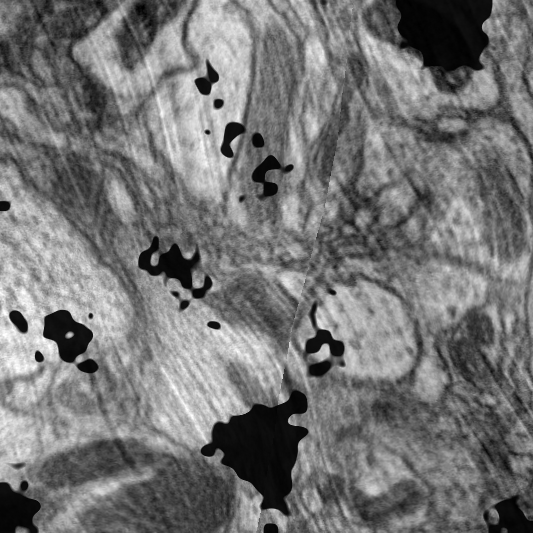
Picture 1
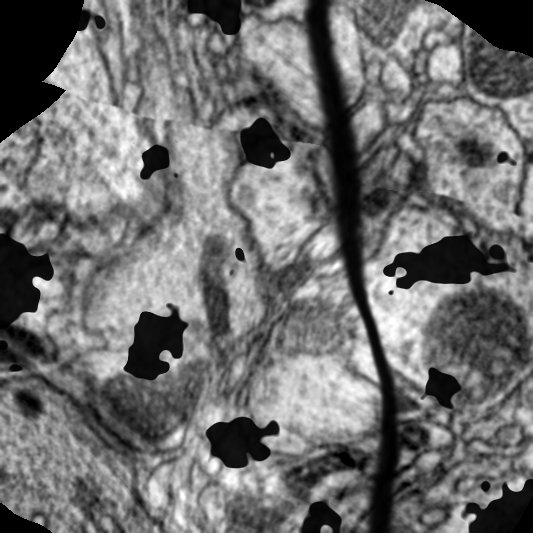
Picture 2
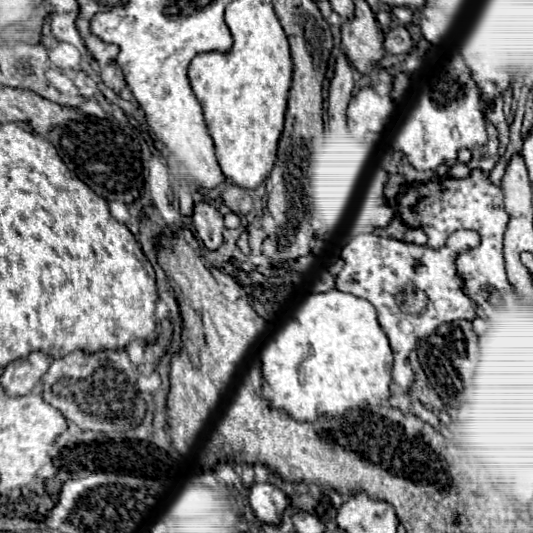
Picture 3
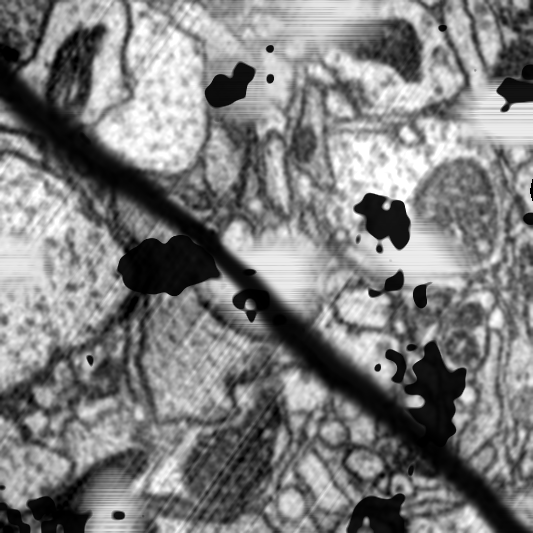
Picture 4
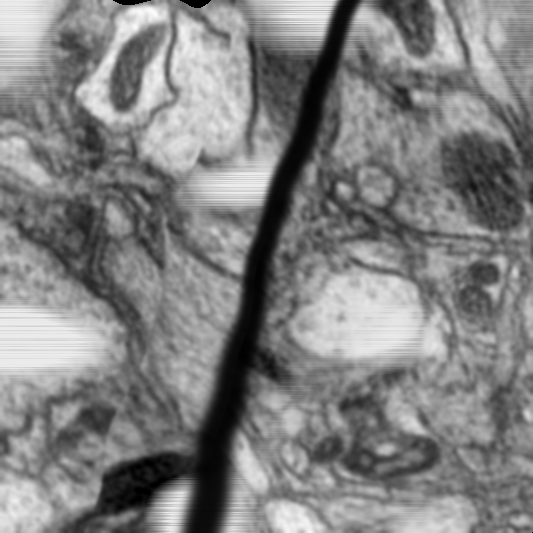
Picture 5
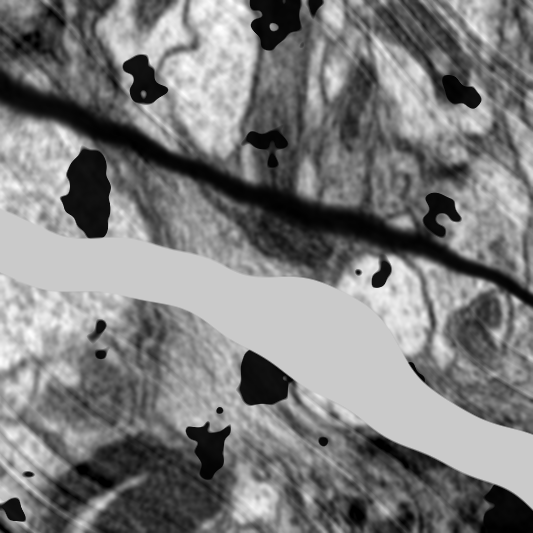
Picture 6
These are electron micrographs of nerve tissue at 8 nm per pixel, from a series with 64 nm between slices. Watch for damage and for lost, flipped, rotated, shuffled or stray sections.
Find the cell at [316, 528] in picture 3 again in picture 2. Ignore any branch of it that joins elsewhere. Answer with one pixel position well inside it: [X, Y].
[213, 503]

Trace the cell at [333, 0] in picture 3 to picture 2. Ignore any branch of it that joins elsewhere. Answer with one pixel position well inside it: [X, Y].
[396, 81]

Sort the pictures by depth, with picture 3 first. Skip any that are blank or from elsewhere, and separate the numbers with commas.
3, 6, 1, 5, 4, 2

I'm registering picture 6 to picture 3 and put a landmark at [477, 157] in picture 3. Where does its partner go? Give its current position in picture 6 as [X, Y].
[488, 145]

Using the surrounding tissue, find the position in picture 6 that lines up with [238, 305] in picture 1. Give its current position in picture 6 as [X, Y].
[276, 229]

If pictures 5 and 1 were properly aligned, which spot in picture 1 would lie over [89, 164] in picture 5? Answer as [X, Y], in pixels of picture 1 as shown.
[87, 123]

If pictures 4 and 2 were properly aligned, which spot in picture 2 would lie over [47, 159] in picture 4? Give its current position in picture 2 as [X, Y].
[111, 48]

